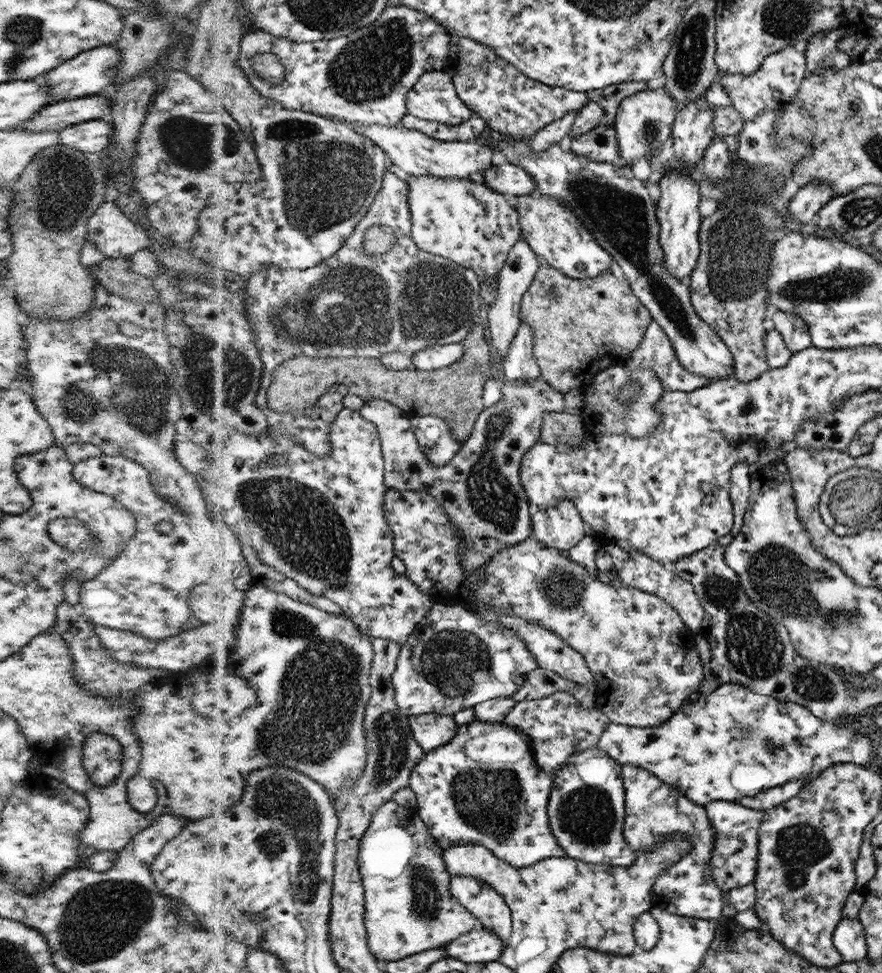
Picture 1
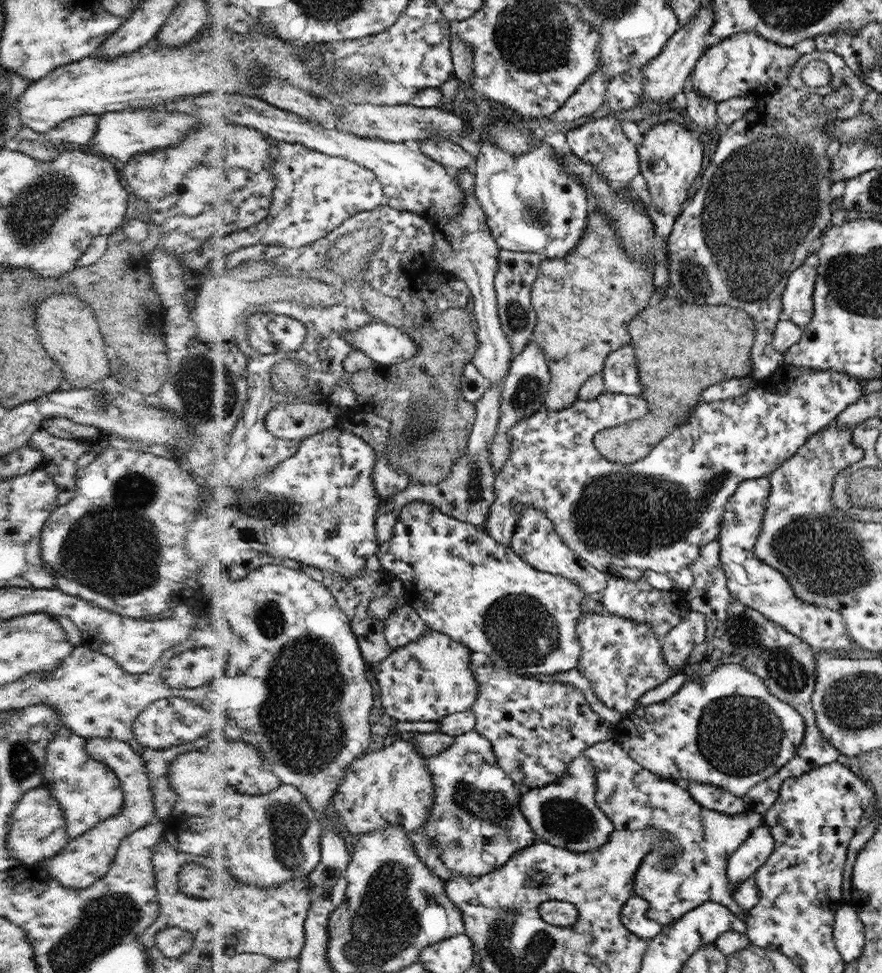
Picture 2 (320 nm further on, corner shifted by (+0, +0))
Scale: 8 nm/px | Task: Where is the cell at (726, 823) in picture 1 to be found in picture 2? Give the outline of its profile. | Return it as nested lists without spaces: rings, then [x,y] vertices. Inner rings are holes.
[[[680,782],[680,785],[689,793],[697,804],[703,808],[714,810],[728,815],[741,815],[747,812],[747,806],[741,797],[733,796],[712,784],[701,784],[700,782]]]

